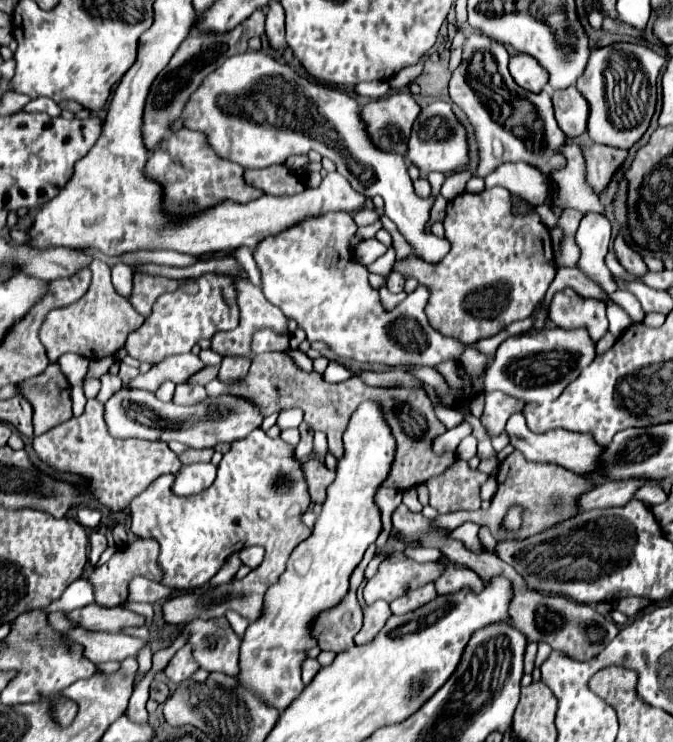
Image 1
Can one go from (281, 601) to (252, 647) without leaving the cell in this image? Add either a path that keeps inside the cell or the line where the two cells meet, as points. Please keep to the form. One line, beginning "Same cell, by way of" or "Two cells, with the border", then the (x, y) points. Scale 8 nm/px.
Same cell, by way of (266, 628), (266, 636)

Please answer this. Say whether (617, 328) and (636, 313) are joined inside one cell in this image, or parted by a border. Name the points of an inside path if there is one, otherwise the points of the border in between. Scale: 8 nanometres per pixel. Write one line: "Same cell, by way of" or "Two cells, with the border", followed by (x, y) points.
Two cells, with the border (609, 300), (623, 308), (630, 315), (633, 323)

